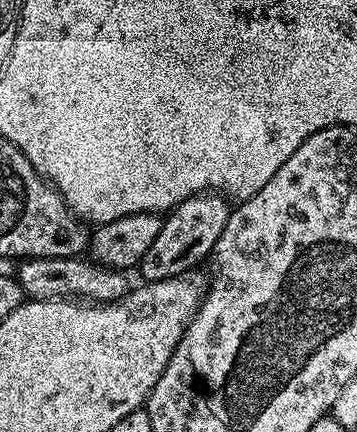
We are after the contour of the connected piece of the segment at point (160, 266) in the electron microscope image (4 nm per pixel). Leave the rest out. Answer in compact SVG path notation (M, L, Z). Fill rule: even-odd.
M202 193L192 195L164 216L159 237L151 244L151 249L143 253L139 264L141 279L154 283L192 271L201 262L208 260L215 249L215 241L219 241L219 233L223 233L223 225L227 225L227 217L231 203L220 193Z

